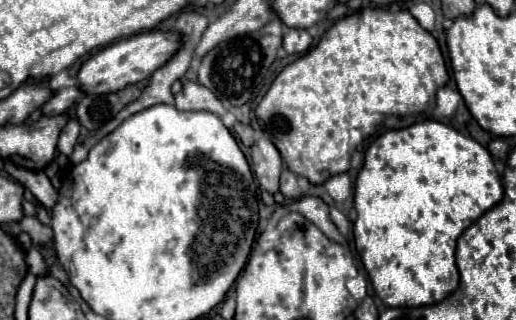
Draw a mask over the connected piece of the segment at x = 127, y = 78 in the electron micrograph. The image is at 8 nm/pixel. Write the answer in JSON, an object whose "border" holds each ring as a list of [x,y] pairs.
{"border":[[[144,31],[126,39],[120,39],[96,55],[92,55],[78,71],[78,87],[84,95],[102,95],[116,93],[126,85],[148,79],[158,67],[162,67],[176,51],[180,49],[180,37],[176,33],[160,33],[160,31]]]}

